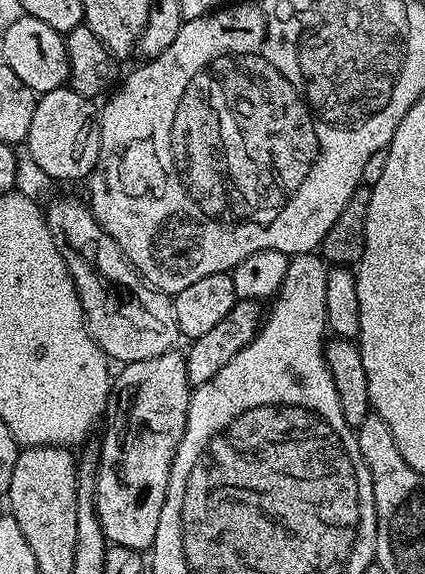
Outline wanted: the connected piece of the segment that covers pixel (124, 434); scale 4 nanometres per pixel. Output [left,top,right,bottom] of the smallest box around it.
[98,349,192,552]

